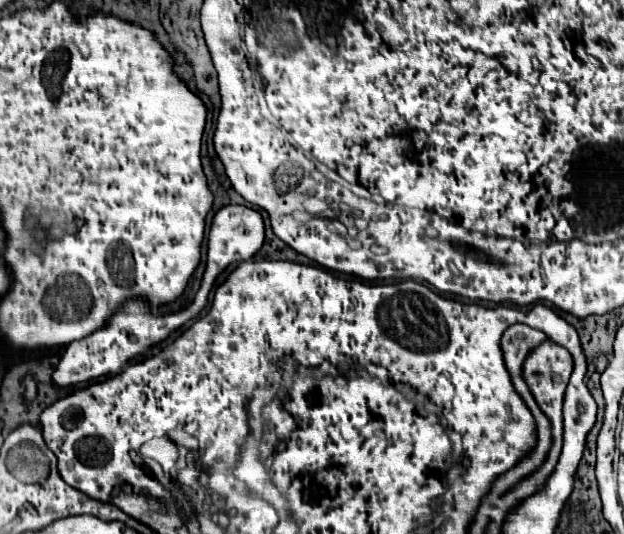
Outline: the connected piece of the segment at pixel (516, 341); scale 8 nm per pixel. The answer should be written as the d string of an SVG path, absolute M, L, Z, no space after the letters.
M520 323L510 326L502 336L502 352L504 352L506 368L508 368L510 376L514 376L514 388L526 402L532 398L532 394L522 378L522 364L526 358L524 352L532 352L532 348L536 348L544 340L548 340L548 336L544 332Z

